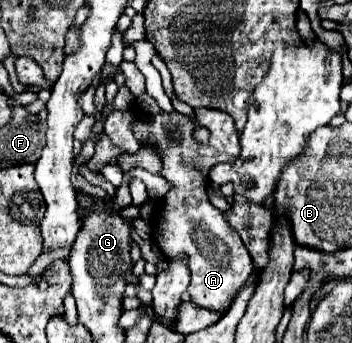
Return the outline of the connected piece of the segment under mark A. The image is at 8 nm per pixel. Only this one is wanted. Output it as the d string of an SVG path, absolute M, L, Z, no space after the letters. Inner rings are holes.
M137 108L133 112L137 114L137 122L133 126L137 140L151 142L159 148L163 158L161 176L173 184L173 190L169 190L163 198L163 210L153 214L153 240L161 248L165 258L171 258L179 252L189 256L191 284L187 292L191 300L201 308L211 308L213 312L223 314L253 274L251 256L239 240L239 234L227 224L223 212L209 202L205 192L209 186L209 168L219 162L233 162L239 156L239 134L235 122L221 110L195 110L197 122L201 126L207 126L211 132L207 144L197 144L193 140L193 124L187 116L179 112L149 116L139 112ZM171 128L175 130L175 138L169 136Z

